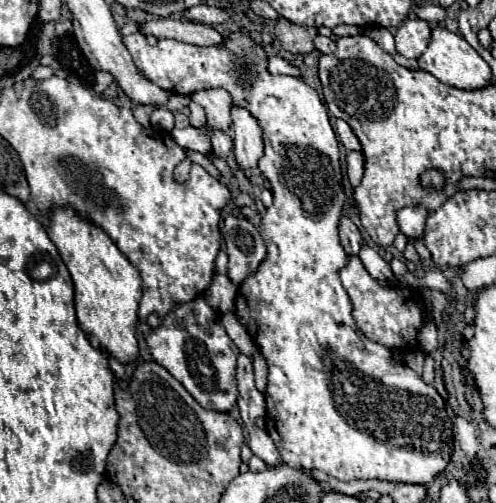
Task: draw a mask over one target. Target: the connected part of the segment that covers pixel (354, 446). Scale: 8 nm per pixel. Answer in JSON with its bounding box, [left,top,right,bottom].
[123,33,453,485]

